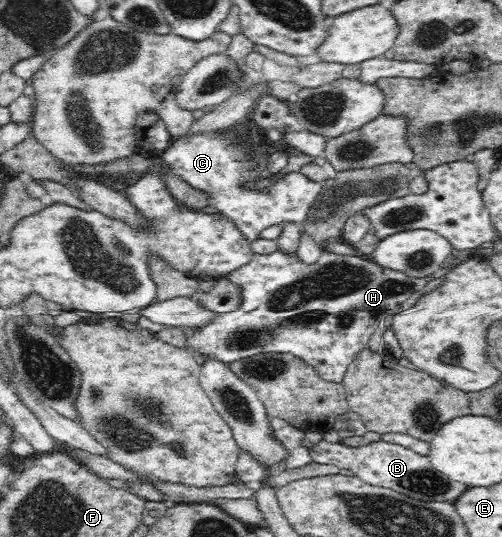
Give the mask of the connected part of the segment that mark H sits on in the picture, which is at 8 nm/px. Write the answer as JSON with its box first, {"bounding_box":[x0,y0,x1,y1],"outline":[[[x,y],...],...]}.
{"bounding_box":[179,249,426,384],"outline":[[[324,249],[320,258],[314,264],[308,264],[303,260],[299,259],[296,252],[294,254],[290,252],[284,252],[283,250],[278,250],[272,254],[256,254],[252,255],[252,258],[244,265],[238,268],[238,270],[233,270],[230,274],[227,274],[226,278],[233,286],[240,287],[240,297],[242,297],[242,302],[236,310],[226,313],[216,313],[216,316],[212,318],[208,324],[200,326],[200,328],[186,328],[185,326],[179,327],[186,336],[186,350],[192,350],[192,352],[198,352],[198,354],[210,355],[214,359],[229,365],[231,362],[236,362],[243,358],[250,358],[255,354],[264,353],[292,353],[296,357],[304,360],[312,368],[316,369],[316,372],[320,375],[320,378],[326,379],[328,382],[343,384],[343,378],[345,372],[348,370],[349,364],[356,358],[356,355],[368,347],[368,342],[370,342],[370,336],[374,331],[380,326],[380,322],[392,322],[392,316],[399,312],[399,307],[402,302],[406,302],[414,292],[424,288],[426,283],[426,277],[424,278],[412,278],[408,277],[404,271],[396,271],[388,268],[382,267],[374,260],[366,260],[364,256],[360,253],[355,255],[340,255],[332,253],[328,249]]]}

